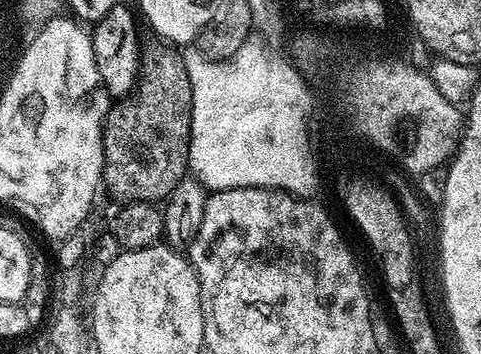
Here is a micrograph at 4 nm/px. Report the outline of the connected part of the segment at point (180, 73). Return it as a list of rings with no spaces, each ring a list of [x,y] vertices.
[[[160,40],[155,41],[145,41],[143,43],[140,56],[140,73],[136,85],[133,86],[129,94],[125,94],[123,98],[113,101],[109,105],[108,113],[104,115],[104,172],[102,175],[102,186],[103,189],[108,189],[117,198],[117,203],[120,204],[130,202],[163,203],[170,196],[170,192],[174,192],[177,184],[189,173],[188,145],[190,144],[190,128],[192,127],[192,89],[190,88],[190,76],[186,72],[183,53],[177,52],[177,54],[172,54],[173,47],[171,45],[165,44]]]

